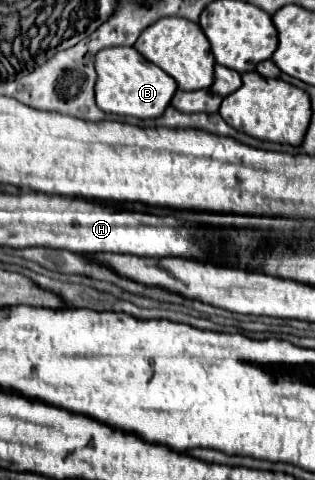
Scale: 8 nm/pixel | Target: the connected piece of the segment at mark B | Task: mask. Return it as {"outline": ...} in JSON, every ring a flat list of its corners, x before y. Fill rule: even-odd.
{"outline":[[107,47,99,51,95,55,95,71,95,99,105,113,137,119,155,119,161,117,177,91,177,83,161,67,143,59,135,47]]}

